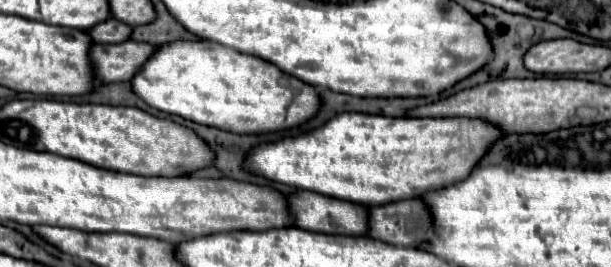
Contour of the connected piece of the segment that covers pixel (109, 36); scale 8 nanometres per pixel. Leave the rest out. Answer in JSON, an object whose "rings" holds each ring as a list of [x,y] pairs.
{"rings":[[[107,19],[107,21],[97,23],[95,27],[91,27],[87,33],[97,43],[119,43],[119,41],[129,39],[131,27],[117,21],[117,19]]]}

